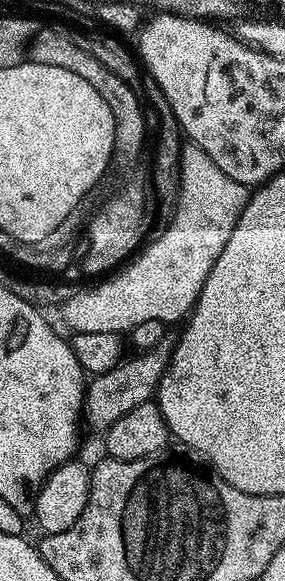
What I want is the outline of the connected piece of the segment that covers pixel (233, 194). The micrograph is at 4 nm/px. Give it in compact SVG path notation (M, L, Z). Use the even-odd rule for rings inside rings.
M185 147L180 154L179 196L167 230L157 240L145 243L139 255L125 263L115 274L93 283L96 284L93 288L73 291L72 297L62 305L64 320L69 324L69 329L90 334L128 334L140 323L151 319L157 319L165 326L171 326L175 320L183 321L200 299L200 291L210 270L214 270L214 262L218 262L218 254L222 254L226 242L230 242L230 234L234 234L234 226L248 204L249 195L249 185L234 182L234 178L222 174L222 170L218 170L218 166L214 166L214 162L210 162L210 158L200 148Z

